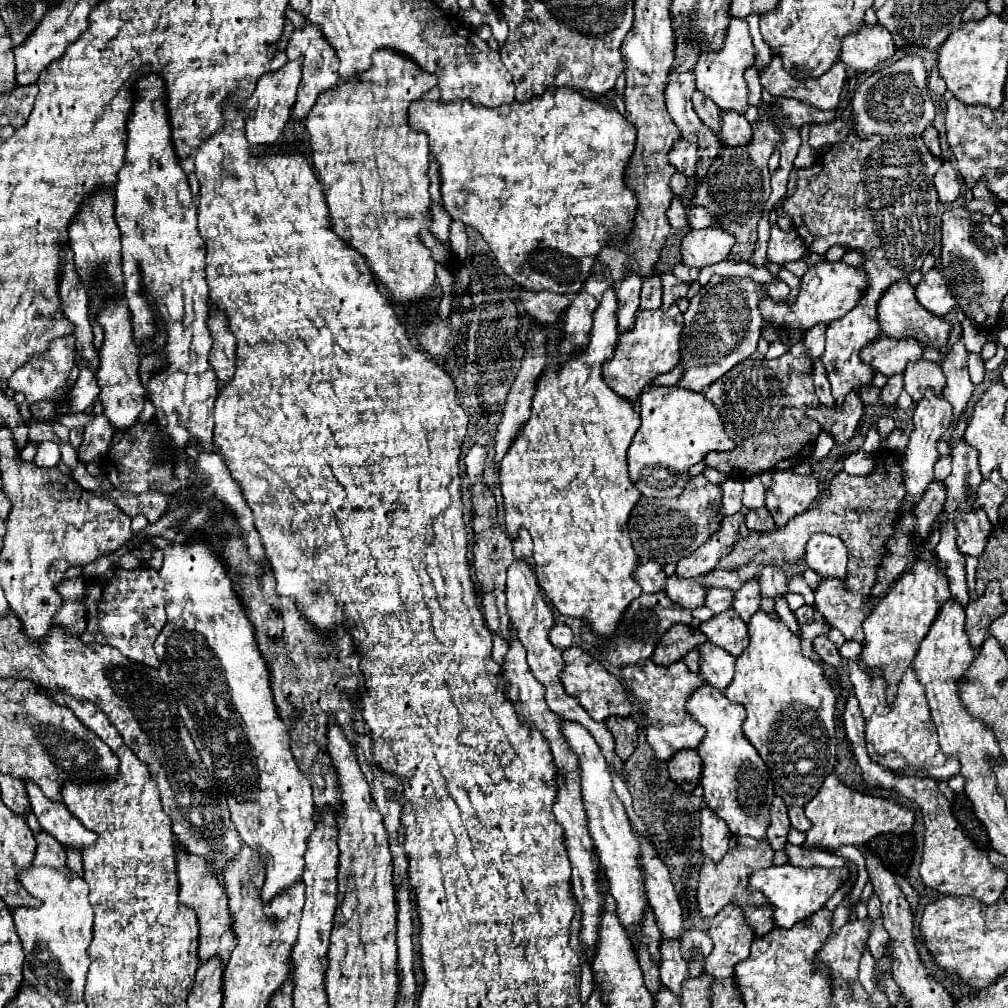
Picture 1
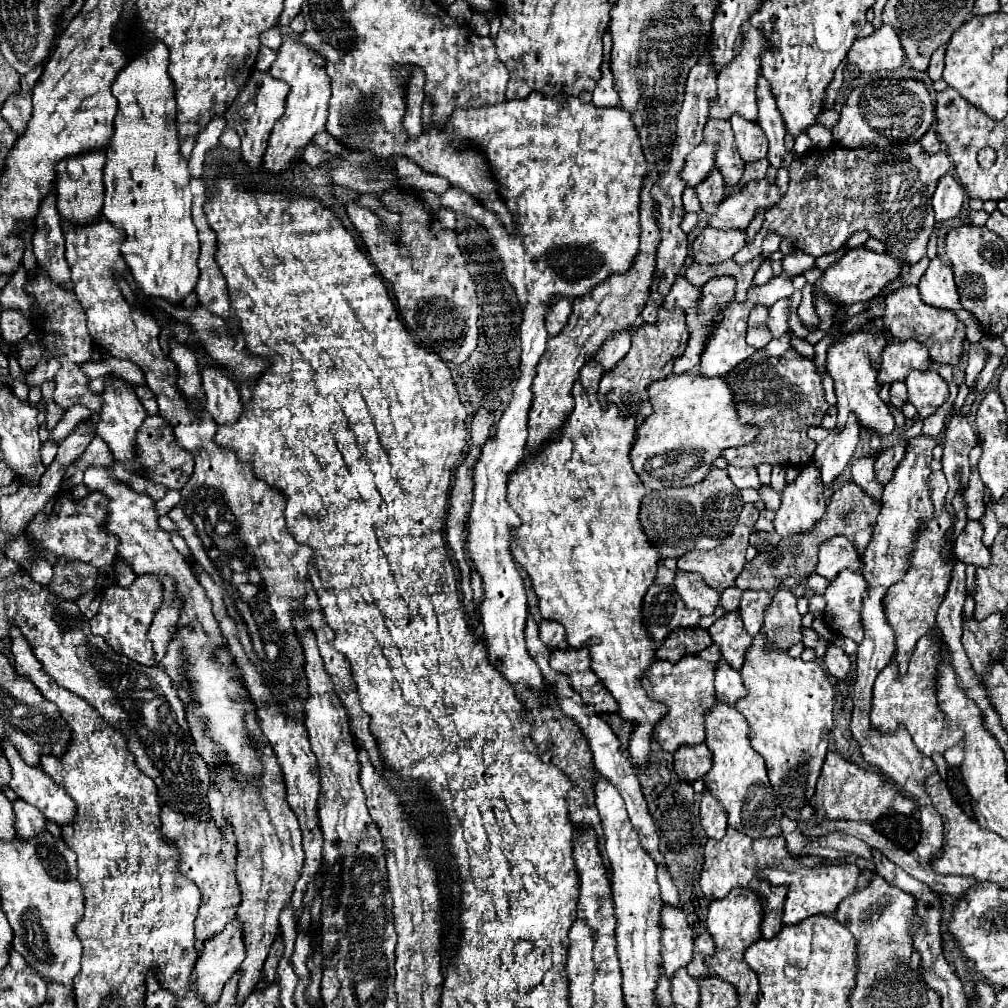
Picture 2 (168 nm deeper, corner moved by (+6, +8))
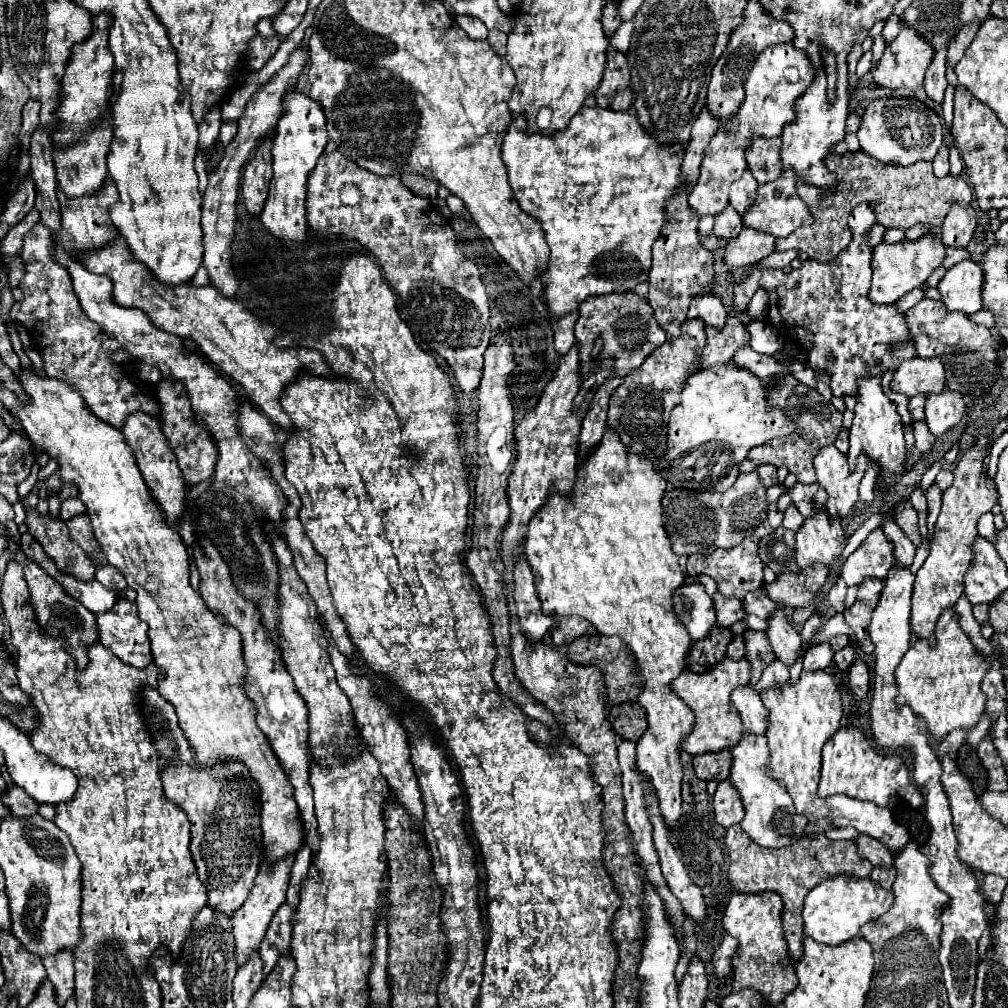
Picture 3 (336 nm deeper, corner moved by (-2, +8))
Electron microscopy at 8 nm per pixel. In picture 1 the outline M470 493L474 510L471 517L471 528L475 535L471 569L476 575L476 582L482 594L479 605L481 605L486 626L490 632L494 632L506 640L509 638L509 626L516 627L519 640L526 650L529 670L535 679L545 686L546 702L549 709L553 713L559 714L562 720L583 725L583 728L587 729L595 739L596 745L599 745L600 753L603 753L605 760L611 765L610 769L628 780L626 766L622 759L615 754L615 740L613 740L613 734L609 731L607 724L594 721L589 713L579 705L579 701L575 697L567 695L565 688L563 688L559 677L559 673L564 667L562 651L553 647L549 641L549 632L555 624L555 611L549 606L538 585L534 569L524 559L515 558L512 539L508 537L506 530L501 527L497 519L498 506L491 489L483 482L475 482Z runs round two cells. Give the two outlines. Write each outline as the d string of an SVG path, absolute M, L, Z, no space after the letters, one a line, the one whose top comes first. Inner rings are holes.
M475 482L470 489L471 502L473 504L473 516L471 517L471 528L474 531L475 543L473 545L473 561L471 569L476 575L476 582L479 585L479 591L482 594L479 605L482 608L482 614L484 614L484 620L486 626L490 629L490 632L494 632L500 635L502 639L508 640L509 638L509 626L511 621L506 609L506 580L507 570L510 565L516 560L513 554L512 539L508 537L506 530L501 527L499 520L497 519L497 503L495 503L495 497L491 493L491 489L483 482Z
M516 559L509 566L505 596L507 613L511 624L516 627L523 648L526 650L529 670L535 679L545 686L546 702L549 709L553 713L559 714L562 720L583 725L583 728L587 729L593 739L595 739L596 745L599 745L600 753L603 753L605 760L611 765L610 769L613 769L613 772L619 773L625 780L628 780L626 766L622 759L615 754L615 740L613 740L613 734L609 731L607 724L605 722L594 721L589 713L579 705L579 701L575 697L567 695L565 688L563 688L559 677L559 673L564 667L562 651L553 647L553 644L549 641L549 632L551 632L555 624L555 611L549 606L542 589L538 585L534 569L524 559Z

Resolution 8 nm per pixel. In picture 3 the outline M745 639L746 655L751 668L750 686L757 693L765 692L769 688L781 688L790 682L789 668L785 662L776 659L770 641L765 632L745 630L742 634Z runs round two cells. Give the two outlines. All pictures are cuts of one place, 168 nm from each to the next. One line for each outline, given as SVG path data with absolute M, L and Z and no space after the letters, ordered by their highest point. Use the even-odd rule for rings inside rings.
M745 630L742 634L745 639L746 655L751 668L750 686L758 685L766 666L775 661L776 655L771 648L765 632Z
M775 658L775 661L766 666L761 680L759 680L758 685L753 686L753 689L761 694L761 692L765 692L769 688L781 688L790 682L789 671L785 662Z

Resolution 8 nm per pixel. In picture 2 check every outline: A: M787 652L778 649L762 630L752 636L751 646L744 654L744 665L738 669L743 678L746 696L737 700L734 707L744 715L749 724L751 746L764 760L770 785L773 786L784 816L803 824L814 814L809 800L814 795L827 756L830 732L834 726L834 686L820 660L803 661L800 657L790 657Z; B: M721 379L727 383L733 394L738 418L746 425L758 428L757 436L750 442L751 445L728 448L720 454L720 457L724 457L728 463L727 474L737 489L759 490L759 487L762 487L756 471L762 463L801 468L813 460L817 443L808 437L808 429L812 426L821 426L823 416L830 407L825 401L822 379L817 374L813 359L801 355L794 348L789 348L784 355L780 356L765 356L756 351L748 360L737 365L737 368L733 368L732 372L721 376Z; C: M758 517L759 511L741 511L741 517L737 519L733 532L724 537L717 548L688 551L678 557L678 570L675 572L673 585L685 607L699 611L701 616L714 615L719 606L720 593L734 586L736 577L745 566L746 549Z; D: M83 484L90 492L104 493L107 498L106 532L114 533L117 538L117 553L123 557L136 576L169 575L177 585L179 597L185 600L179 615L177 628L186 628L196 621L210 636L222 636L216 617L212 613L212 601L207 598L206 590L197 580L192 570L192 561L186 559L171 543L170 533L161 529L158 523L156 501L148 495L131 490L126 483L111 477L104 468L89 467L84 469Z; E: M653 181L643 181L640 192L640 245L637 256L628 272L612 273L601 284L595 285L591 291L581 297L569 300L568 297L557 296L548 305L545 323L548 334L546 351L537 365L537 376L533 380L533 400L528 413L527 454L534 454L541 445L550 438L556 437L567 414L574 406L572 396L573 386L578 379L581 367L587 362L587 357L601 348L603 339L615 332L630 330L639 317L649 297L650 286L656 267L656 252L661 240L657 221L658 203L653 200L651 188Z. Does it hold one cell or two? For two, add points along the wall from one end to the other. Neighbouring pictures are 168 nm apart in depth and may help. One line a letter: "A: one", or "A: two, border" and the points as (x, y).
A: one
B: two, border (728, 465), (732, 464), (739, 467), (752, 466), (755, 468)
C: two, border (678, 570), (696, 572), (719, 594)
D: one
E: two, border (571, 301), (571, 310), (567, 320), (556, 334), (550, 336)

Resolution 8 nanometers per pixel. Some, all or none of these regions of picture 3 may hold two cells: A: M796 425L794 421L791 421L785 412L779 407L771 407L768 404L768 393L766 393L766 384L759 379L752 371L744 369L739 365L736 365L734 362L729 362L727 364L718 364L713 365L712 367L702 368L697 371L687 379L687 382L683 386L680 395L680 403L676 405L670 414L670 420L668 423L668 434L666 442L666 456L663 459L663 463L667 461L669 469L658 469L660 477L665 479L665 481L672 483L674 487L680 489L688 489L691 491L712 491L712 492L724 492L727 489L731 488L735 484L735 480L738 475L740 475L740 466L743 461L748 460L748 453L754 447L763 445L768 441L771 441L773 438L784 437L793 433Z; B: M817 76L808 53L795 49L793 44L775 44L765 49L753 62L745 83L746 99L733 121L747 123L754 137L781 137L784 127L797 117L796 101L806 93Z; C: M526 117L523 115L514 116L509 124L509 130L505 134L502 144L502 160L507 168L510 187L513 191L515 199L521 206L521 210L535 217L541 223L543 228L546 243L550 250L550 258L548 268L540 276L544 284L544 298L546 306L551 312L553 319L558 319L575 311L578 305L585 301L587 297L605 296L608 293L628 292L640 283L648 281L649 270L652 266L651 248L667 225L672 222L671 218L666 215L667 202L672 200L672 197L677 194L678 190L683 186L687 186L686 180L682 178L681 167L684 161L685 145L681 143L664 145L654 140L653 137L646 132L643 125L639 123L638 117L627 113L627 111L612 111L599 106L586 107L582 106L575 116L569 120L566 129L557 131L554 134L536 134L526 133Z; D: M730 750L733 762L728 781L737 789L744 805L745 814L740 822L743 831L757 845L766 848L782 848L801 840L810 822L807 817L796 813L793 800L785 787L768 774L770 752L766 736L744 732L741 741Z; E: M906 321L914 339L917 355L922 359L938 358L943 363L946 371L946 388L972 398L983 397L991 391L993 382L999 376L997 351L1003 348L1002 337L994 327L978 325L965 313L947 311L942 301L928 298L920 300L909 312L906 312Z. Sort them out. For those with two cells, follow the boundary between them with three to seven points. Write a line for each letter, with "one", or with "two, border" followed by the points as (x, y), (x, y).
A: one
B: one
C: one
D: one
E: one

